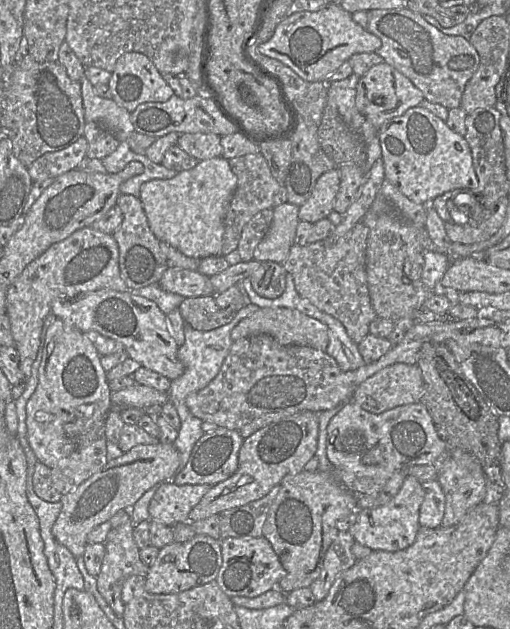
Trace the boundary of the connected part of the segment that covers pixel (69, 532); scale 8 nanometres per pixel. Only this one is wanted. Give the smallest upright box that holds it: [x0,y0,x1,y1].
[52,441,180,558]

